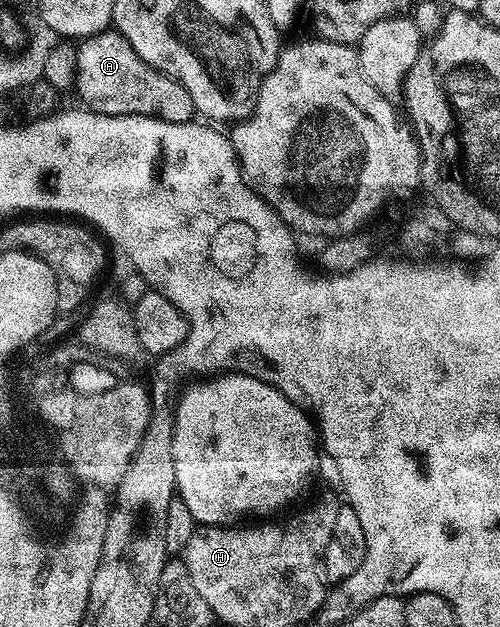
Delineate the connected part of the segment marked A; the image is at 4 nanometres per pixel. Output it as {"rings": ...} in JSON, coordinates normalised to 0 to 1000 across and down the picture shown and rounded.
{"rings":[[[214,48],[192,53],[158,65],[154,83],[154,108],[148,145],[160,152],[158,164],[178,179],[212,182],[214,185],[306,185],[342,198],[378,196],[394,183],[388,163],[380,163],[380,150],[348,124],[324,118],[308,105],[284,99],[276,86],[268,86],[268,73],[236,49]]]}

